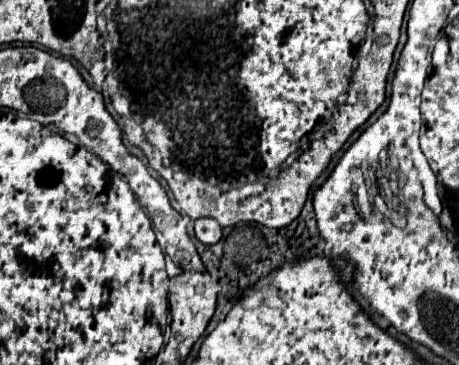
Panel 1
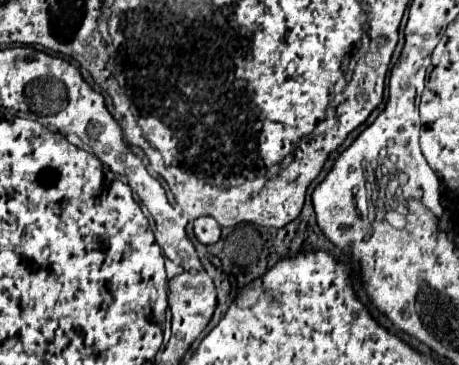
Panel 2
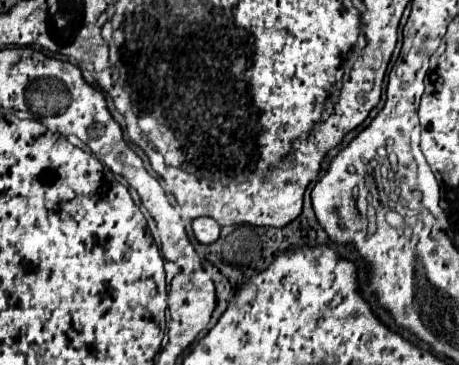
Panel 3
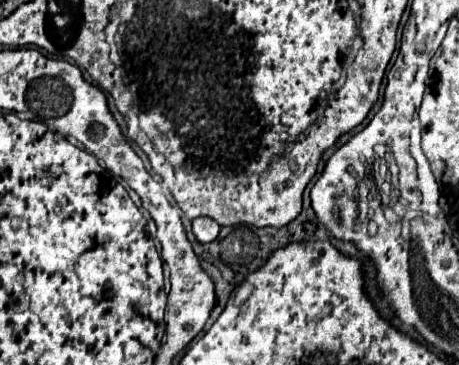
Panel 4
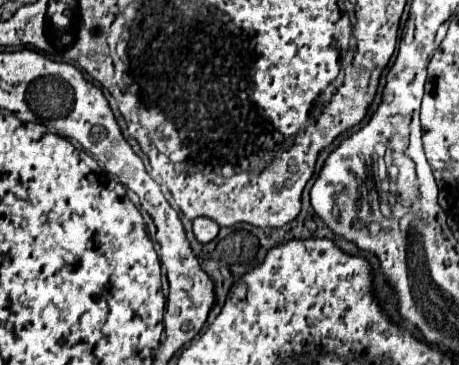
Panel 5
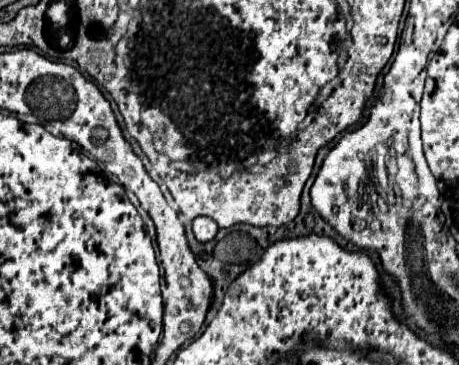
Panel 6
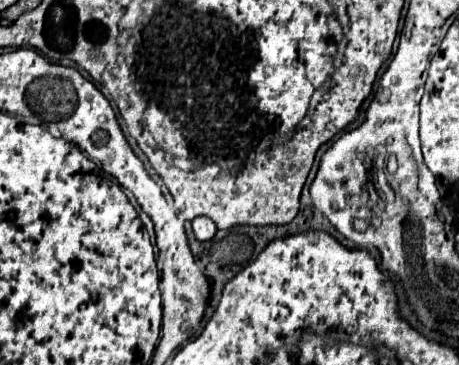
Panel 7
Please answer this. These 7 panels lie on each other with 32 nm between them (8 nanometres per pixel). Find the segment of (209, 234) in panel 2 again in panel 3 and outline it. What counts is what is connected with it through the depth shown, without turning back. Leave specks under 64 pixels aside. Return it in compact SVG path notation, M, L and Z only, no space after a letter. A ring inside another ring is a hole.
M196 218L192 222L192 228L194 228L194 236L200 244L212 244L220 238L220 226L212 218Z

